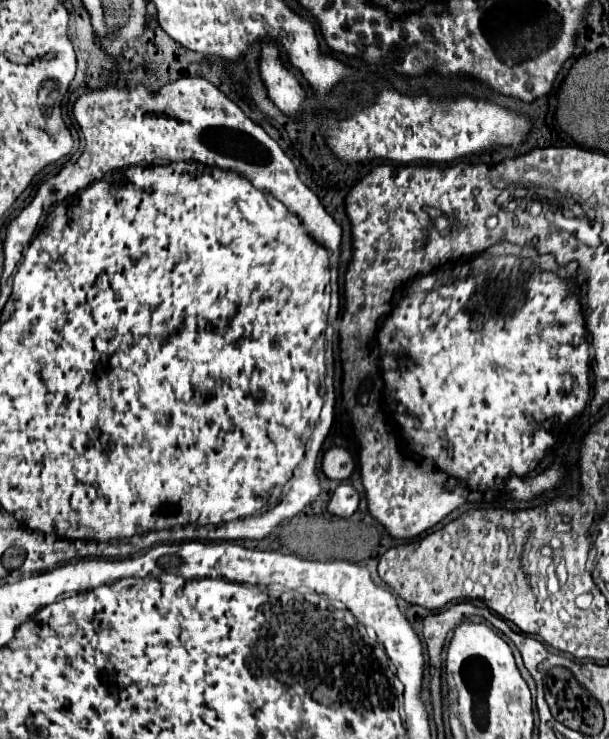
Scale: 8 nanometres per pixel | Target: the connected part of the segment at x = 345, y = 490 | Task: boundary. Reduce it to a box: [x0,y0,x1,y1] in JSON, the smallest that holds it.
[328,483,360,517]

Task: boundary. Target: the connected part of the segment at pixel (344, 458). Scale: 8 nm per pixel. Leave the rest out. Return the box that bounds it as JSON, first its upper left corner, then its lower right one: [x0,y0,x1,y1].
[322,447,356,481]

